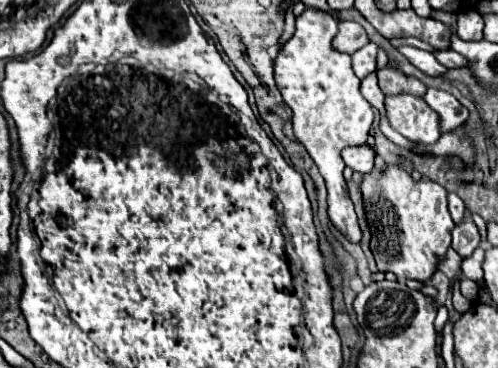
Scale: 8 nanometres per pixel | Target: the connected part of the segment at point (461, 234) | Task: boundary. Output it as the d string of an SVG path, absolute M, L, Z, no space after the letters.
M466 211L466 219L454 227L452 231L452 247L458 251L458 255L462 259L470 257L472 251L480 245L480 233L470 217L470 213Z

